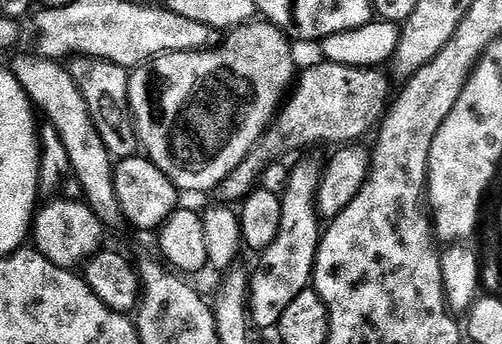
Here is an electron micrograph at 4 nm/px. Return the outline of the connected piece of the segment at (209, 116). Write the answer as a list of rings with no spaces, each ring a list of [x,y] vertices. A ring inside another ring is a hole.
[[[249,22],[229,31],[227,36],[228,41],[222,48],[217,47],[215,50],[203,52],[167,52],[149,60],[146,66],[135,69],[128,77],[128,108],[132,112],[132,122],[136,125],[136,139],[139,147],[142,149],[143,155],[147,156],[150,162],[154,162],[154,166],[158,166],[158,170],[162,170],[162,174],[166,174],[166,178],[170,178],[170,182],[174,182],[174,186],[181,193],[208,192],[211,188],[212,191],[219,189],[220,183],[252,153],[253,148],[261,143],[262,137],[265,135],[263,132],[267,128],[269,131],[270,125],[298,72],[296,60],[292,57],[291,46],[293,47],[293,45],[290,43],[289,37],[281,32],[275,24]]]

